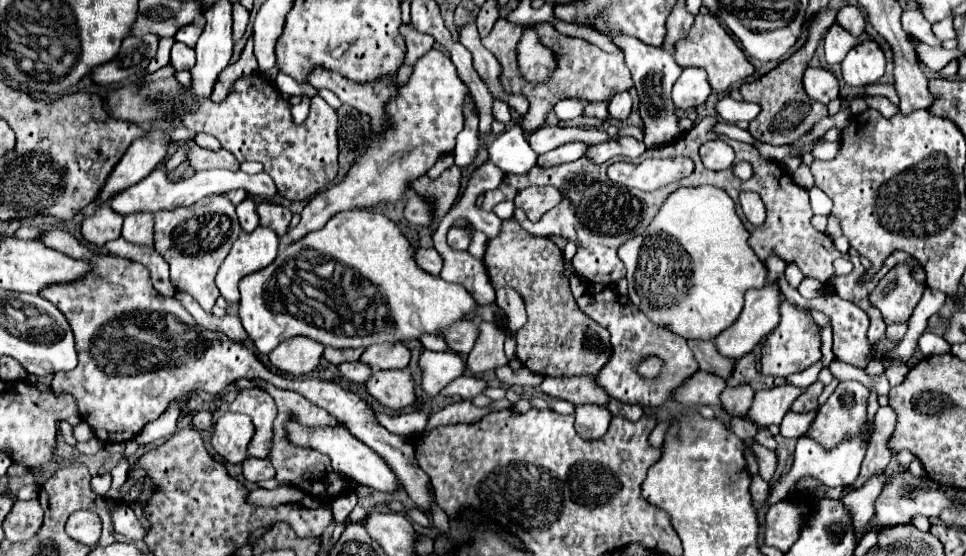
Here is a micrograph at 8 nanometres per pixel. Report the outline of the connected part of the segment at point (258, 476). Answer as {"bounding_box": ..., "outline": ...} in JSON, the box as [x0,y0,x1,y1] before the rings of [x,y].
{"bounding_box":[242,456,274,482],"outline":[[[248,456],[242,462],[242,474],[248,482],[258,482],[258,480],[268,480],[274,478],[274,468],[268,458],[252,458]]]}

